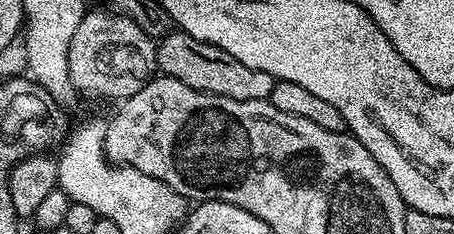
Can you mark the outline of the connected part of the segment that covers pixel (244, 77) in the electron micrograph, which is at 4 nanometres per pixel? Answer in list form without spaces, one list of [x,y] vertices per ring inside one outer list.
[[[177,29],[157,40],[156,46],[158,71],[165,78],[184,81],[184,85],[197,91],[220,97],[232,97],[236,101],[269,99],[276,82],[271,75],[260,69],[248,69],[248,65],[240,65],[240,61],[224,53],[224,49],[196,41],[196,37]]]

